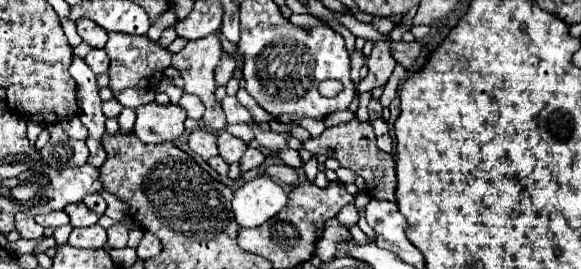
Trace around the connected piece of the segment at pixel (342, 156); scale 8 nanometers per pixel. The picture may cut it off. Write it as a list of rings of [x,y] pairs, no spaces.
[[[353,118],[351,122],[343,122],[331,128],[325,128],[325,132],[319,138],[311,138],[303,142],[303,148],[309,150],[311,154],[325,154],[327,158],[339,160],[341,166],[351,168],[355,174],[363,176],[367,182],[365,192],[371,198],[381,198],[381,200],[395,200],[395,160],[389,152],[383,152],[375,144],[375,134],[371,120],[361,122],[359,118]]]

